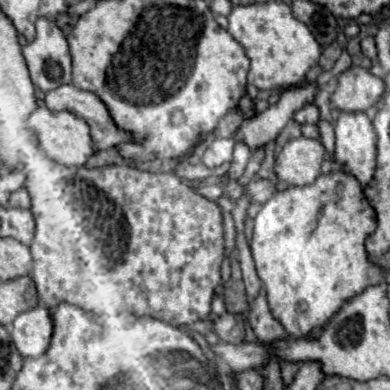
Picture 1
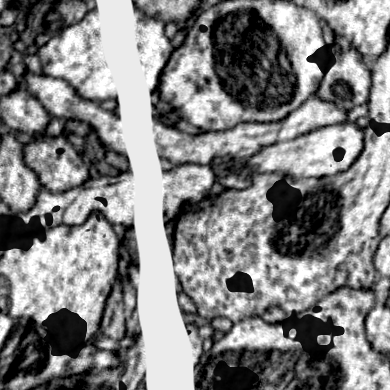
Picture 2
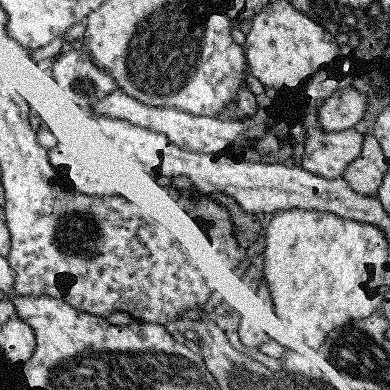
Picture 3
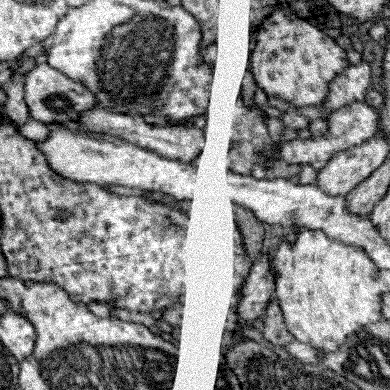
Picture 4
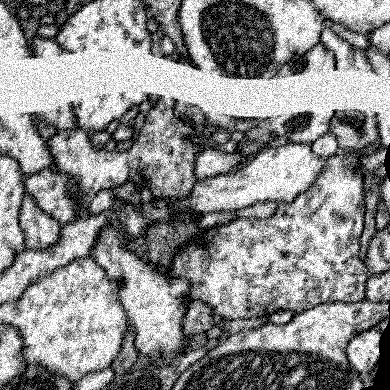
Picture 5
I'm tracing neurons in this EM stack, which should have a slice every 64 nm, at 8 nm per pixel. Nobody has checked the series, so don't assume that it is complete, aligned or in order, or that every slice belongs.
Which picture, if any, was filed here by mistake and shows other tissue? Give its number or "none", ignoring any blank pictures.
none

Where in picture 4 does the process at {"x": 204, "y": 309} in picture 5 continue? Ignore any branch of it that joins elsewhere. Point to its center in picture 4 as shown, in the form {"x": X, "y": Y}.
{"x": 177, "y": 314}

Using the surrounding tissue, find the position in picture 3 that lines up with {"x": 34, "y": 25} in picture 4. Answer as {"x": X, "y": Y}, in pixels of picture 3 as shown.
{"x": 66, "y": 16}

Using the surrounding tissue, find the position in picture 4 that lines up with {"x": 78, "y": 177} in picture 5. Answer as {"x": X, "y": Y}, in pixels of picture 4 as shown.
{"x": 338, "y": 153}

